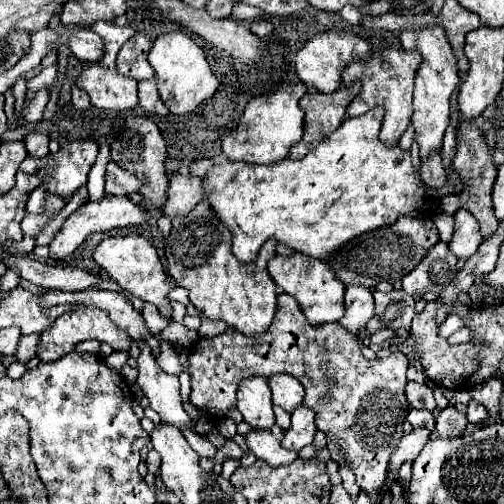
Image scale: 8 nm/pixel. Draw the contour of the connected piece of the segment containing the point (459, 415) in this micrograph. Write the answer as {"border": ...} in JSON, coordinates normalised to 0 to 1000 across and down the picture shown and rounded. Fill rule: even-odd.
{"border":[[[887,806],[867,825],[867,845],[855,869],[907,869],[919,861],[927,845],[927,829],[919,817],[907,817],[899,806]]]}

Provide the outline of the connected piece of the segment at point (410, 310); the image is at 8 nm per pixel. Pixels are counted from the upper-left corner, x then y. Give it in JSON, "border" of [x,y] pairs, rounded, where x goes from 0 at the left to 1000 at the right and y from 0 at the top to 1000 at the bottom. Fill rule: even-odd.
{"border":[[[784,571],[768,583],[744,579],[744,627],[732,639],[732,659],[744,659],[760,647],[776,655],[804,651],[812,655],[815,635],[823,631],[823,595],[819,587],[804,583],[796,571]]]}

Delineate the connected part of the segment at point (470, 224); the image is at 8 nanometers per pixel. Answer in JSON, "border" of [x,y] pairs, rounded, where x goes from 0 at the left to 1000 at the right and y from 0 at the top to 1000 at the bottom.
{"border":[[[923,413],[907,417],[899,433],[903,433],[903,464],[899,464],[899,476],[895,476],[891,492],[907,512],[931,516],[946,500],[950,484],[958,480],[946,437]]]}

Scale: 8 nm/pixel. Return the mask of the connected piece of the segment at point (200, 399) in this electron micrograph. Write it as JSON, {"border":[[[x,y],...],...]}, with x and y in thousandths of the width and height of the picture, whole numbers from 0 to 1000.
{"border":[[[558,583],[550,619],[534,655],[518,667],[486,667],[474,655],[450,651],[427,671],[399,671],[375,702],[379,782],[375,798],[395,813],[442,821],[466,810],[470,762],[494,746],[534,750],[565,738],[585,746],[601,770],[601,806],[625,817],[629,853],[649,867],[655,911],[685,905],[685,921],[702,937],[716,976],[756,996],[760,960],[772,944],[772,901],[800,869],[800,837],[812,817],[804,794],[808,706],[780,698],[768,710],[728,714],[716,702],[712,675],[673,643],[617,647],[589,595]]]}

